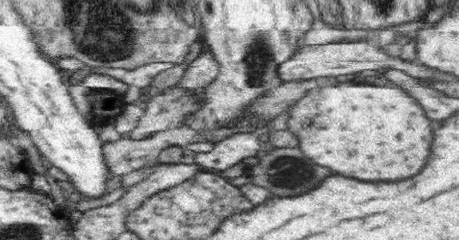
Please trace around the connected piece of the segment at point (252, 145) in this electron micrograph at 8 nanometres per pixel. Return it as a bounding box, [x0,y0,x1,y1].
[195,132,262,171]

